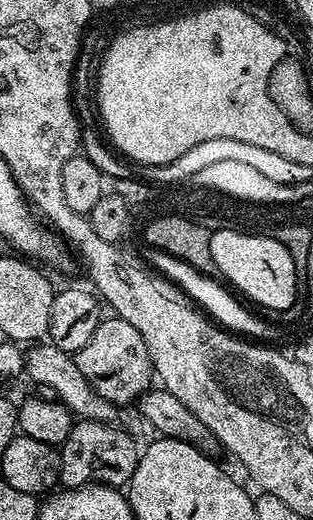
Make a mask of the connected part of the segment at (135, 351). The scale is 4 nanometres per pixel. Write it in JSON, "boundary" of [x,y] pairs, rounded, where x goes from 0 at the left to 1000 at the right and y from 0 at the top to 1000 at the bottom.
{"boundary":[[[342,606],[319,615],[310,637],[284,650],[284,660],[259,667],[259,675],[233,681],[259,721],[284,729],[323,767],[348,767],[371,783],[428,781],[457,756],[489,740],[489,712],[476,690],[476,667],[463,667],[463,652],[450,652],[450,637],[399,613]]]}

